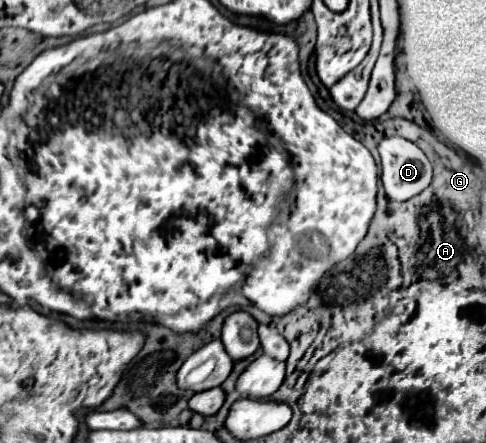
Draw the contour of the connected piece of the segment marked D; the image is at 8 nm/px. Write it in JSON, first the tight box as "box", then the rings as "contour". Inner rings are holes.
{"box":[373,136,431,204],"contour":[[[389,136],[389,138],[383,138],[377,148],[379,148],[377,158],[373,157],[379,169],[381,168],[381,180],[383,180],[383,187],[381,183],[379,185],[377,204],[379,204],[379,192],[383,190],[384,194],[383,188],[387,192],[389,200],[405,202],[405,200],[411,200],[417,194],[421,194],[431,184],[431,162],[423,154],[423,150],[417,148],[413,142],[399,138],[399,136]],[[379,154],[381,154],[381,159]]]}

